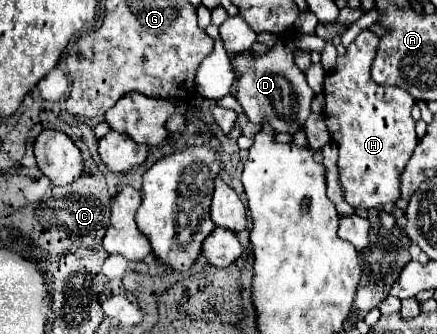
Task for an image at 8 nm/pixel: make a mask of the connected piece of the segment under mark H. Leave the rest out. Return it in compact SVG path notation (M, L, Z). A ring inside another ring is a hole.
M370 29L360 31L324 79L324 119L332 141L340 149L338 169L344 197L352 207L362 209L380 209L400 199L400 175L418 143L410 115L416 99L400 87L378 85L370 77L378 43L380 37Z

